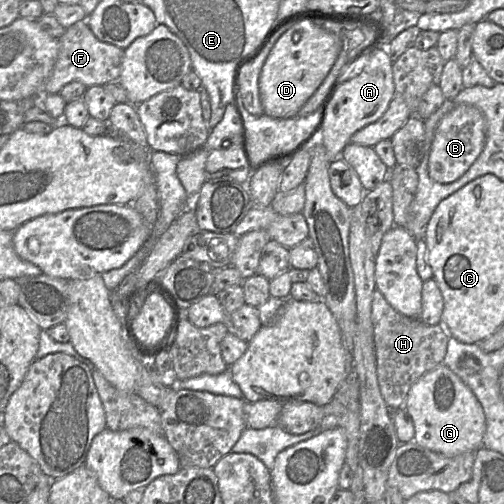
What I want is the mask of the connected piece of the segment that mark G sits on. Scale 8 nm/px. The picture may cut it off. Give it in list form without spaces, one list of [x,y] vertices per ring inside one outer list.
[[[440,364],[425,373],[410,388],[405,410],[411,416],[414,442],[445,457],[476,452],[482,447],[486,419],[481,404],[472,391],[448,367]]]

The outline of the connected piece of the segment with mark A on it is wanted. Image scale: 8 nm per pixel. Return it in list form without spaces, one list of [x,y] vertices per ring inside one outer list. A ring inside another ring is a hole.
[[[387,48],[377,49],[362,65],[358,74],[342,84],[328,103],[321,127],[315,133],[313,141],[317,139],[324,145],[330,162],[340,157],[354,133],[377,121],[388,109],[395,96],[392,66]]]

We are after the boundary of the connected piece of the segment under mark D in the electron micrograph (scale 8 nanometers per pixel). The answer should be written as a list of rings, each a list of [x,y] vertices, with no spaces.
[[[296,18],[286,29],[270,51],[259,77],[264,114],[276,119],[293,118],[298,114],[324,81],[341,51],[340,39],[318,26],[315,20]]]

